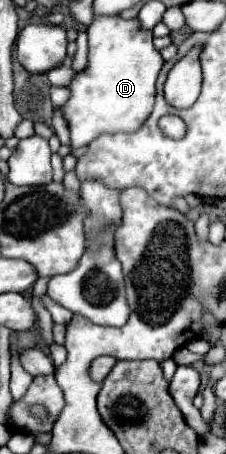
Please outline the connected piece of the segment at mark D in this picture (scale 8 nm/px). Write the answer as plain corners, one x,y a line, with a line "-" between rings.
100,18
88,26
88,64
66,86
70,98
60,112
70,128
74,148
90,144
104,132
132,132
142,126
154,106
154,84
164,60
152,44
152,32
142,30
140,20

